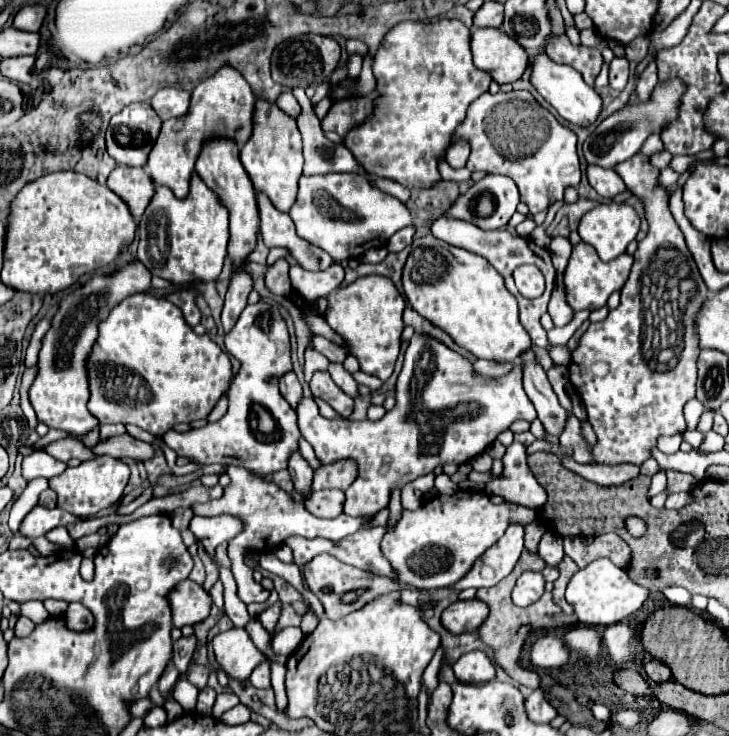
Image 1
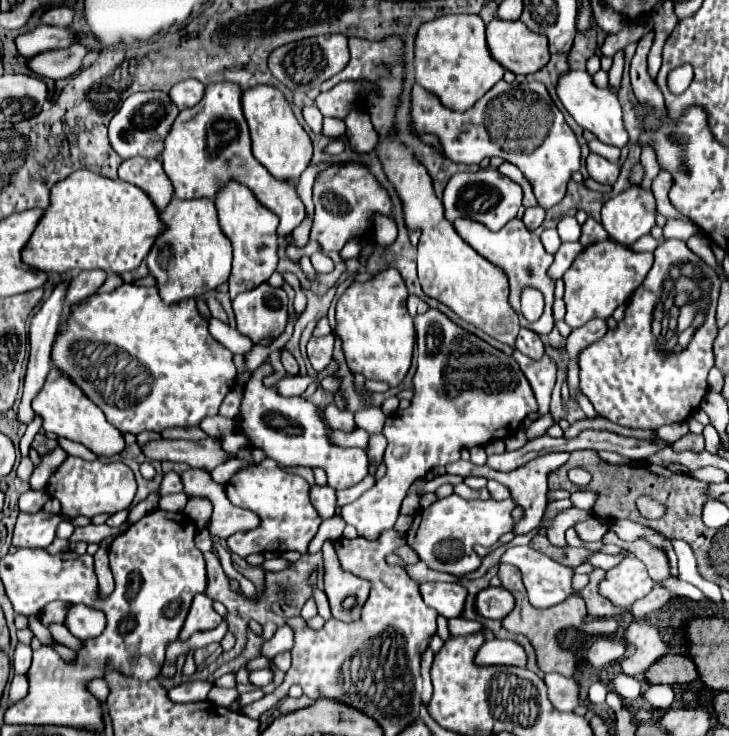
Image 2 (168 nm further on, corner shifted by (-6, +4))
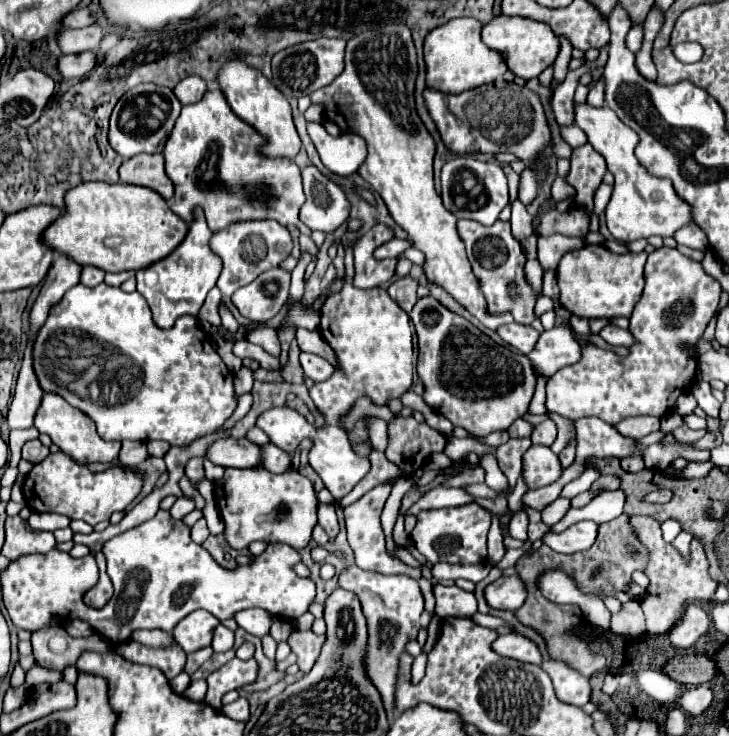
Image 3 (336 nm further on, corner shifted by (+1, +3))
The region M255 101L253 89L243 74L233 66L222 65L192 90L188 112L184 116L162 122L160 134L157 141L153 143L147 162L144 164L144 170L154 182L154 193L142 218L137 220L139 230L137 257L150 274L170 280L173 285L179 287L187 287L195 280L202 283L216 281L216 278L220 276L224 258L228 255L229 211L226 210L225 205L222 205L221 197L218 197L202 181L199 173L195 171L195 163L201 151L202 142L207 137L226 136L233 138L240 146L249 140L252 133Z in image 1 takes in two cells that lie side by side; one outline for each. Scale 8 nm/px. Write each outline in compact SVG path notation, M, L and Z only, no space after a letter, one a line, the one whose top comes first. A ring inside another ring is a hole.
M222 65L214 74L204 78L192 90L188 112L184 116L162 122L160 134L144 164L144 170L154 185L171 189L177 198L184 198L189 192L202 142L207 137L226 136L233 138L240 146L245 144L252 133L255 101L251 85L233 66Z
M196 171L192 172L189 192L184 198L177 198L171 189L154 185L154 193L149 205L142 218L137 220L137 229L139 230L137 257L150 274L170 280L173 285L179 287L187 287L195 280L202 283L216 281L220 276L224 258L228 255L229 211L226 210L225 205L222 205L221 197L205 185Z

